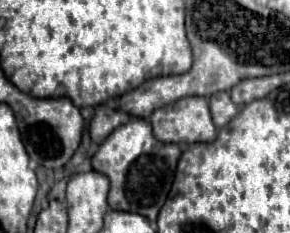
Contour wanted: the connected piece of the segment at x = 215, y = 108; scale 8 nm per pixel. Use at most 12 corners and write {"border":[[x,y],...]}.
{"border":[[229,92],[209,98],[213,122],[223,128],[239,112]]}

